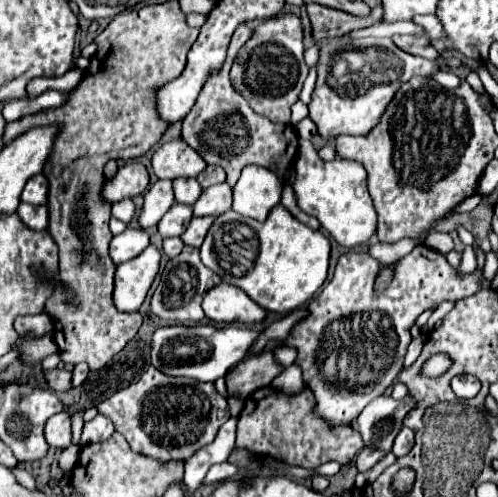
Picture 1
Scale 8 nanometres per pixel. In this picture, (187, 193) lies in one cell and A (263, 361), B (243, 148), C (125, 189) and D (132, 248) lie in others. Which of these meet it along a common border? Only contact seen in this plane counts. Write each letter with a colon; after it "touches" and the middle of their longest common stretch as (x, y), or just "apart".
A: apart
B: apart
C: apart
D: apart

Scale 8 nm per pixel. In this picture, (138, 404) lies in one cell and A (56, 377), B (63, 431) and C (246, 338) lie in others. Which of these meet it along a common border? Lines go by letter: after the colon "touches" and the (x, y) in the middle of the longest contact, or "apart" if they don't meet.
A: apart
B: apart
C: touches (181, 376)

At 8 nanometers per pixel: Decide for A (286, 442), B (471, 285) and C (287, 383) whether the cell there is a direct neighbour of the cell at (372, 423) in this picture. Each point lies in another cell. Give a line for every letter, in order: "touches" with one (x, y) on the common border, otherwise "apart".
A: touches (360, 434)
B: touches (365, 406)
C: apart

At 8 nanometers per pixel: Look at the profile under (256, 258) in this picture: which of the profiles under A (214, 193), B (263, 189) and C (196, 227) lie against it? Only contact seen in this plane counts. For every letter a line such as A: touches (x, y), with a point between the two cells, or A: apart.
A: touches (223, 212)
B: touches (254, 218)
C: touches (207, 232)

